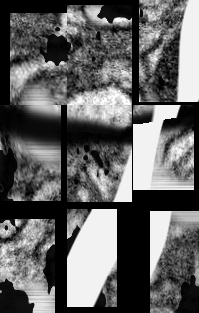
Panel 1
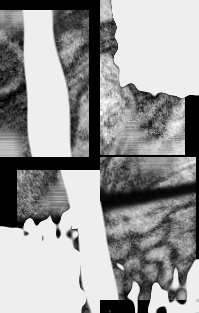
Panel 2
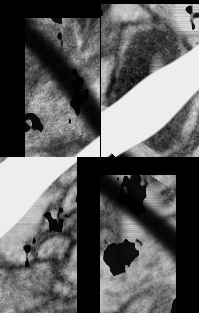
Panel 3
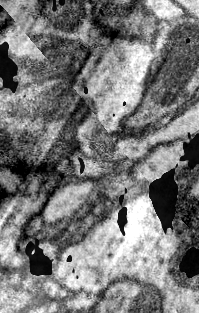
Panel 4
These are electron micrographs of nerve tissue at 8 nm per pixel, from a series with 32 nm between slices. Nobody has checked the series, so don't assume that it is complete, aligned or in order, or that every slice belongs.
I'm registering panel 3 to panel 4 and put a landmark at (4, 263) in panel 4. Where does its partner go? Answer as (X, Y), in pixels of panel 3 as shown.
(11, 262)

